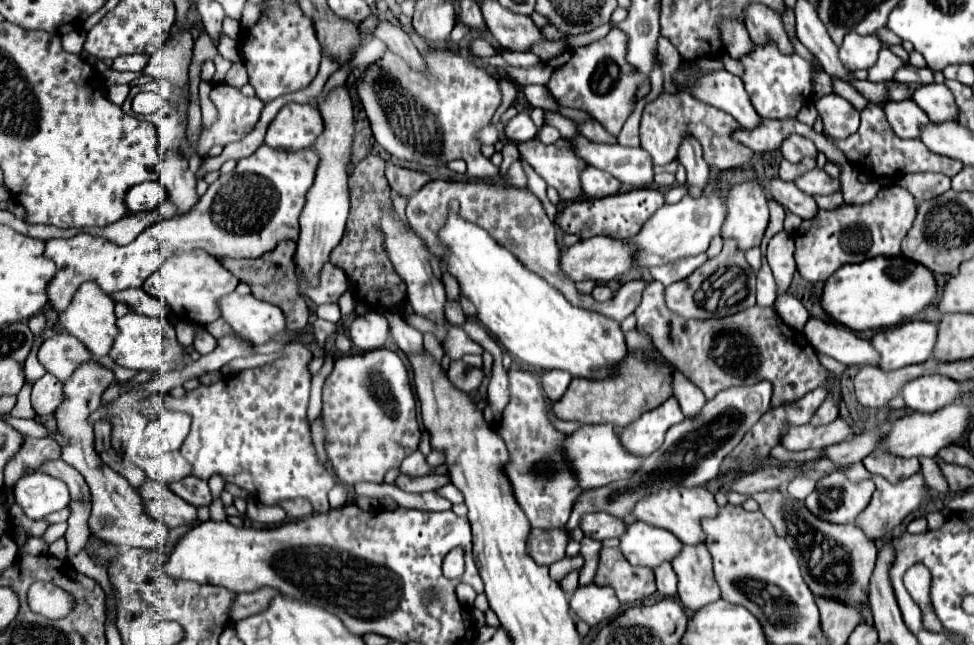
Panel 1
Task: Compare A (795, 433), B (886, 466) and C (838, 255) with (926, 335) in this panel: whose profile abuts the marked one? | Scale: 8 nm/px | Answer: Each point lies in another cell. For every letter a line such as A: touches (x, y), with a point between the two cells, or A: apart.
A: apart
B: apart
C: apart

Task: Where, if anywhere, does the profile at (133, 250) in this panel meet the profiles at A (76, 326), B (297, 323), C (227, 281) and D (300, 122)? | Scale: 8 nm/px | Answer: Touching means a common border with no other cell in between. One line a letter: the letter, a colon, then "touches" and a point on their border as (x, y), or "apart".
A: touches (77, 291)
B: touches (261, 254)
C: touches (180, 250)
D: touches (286, 150)

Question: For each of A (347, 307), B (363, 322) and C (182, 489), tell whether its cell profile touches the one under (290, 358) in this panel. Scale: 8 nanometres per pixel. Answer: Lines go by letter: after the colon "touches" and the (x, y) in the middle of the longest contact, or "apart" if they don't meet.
A: apart
B: apart
C: touches (198, 477)

